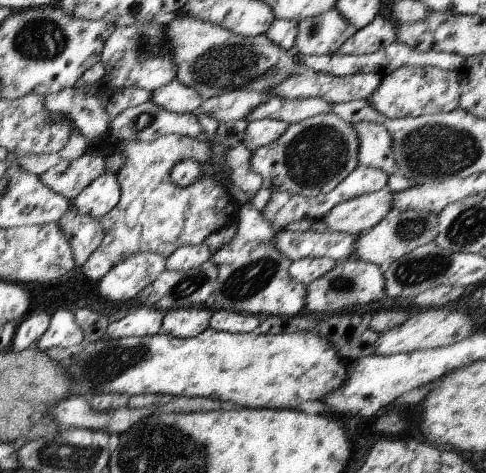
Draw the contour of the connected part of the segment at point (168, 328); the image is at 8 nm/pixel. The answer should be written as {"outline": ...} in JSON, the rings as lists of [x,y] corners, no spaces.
{"outline":[[[201,307],[170,309],[164,312],[158,333],[189,339],[208,327],[211,312]]]}

